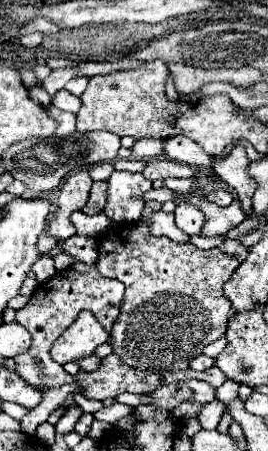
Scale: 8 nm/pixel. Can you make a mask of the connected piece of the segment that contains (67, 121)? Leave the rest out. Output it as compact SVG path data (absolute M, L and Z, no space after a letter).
M45 107L48 115L57 122L56 136L66 137L74 129L74 120L76 115L65 111L58 110L56 107Z

